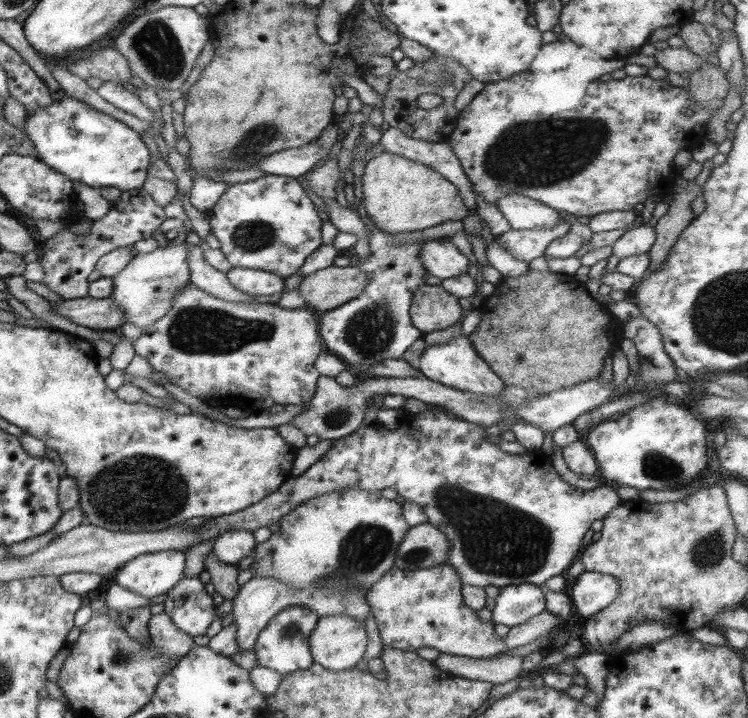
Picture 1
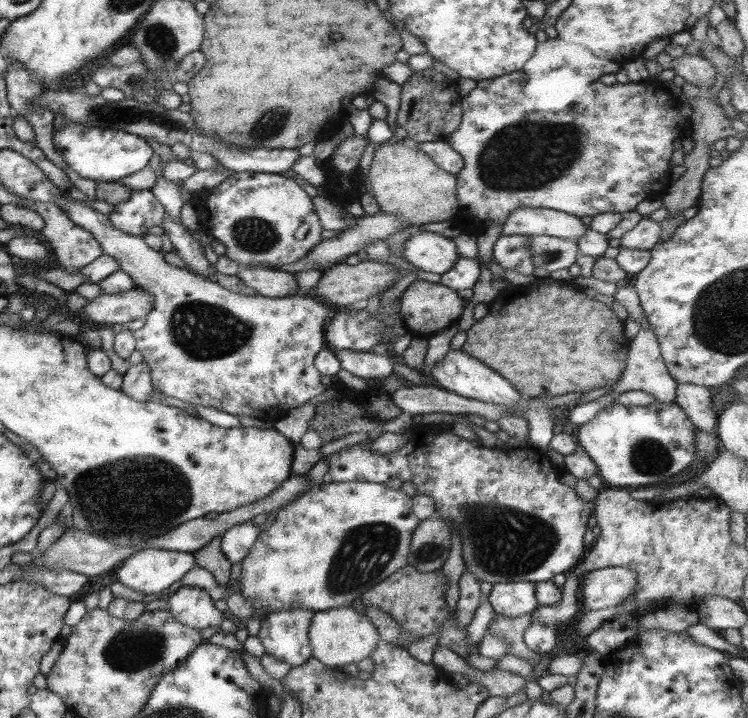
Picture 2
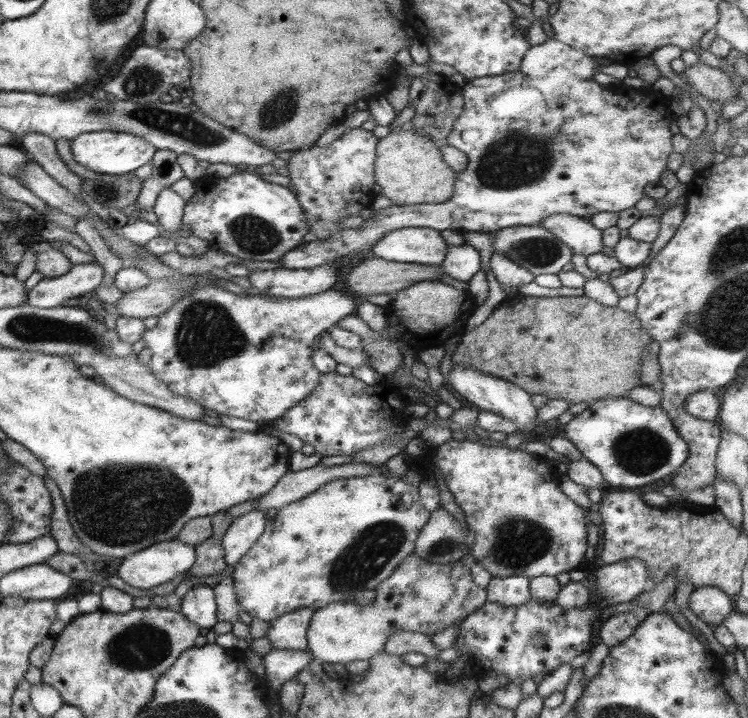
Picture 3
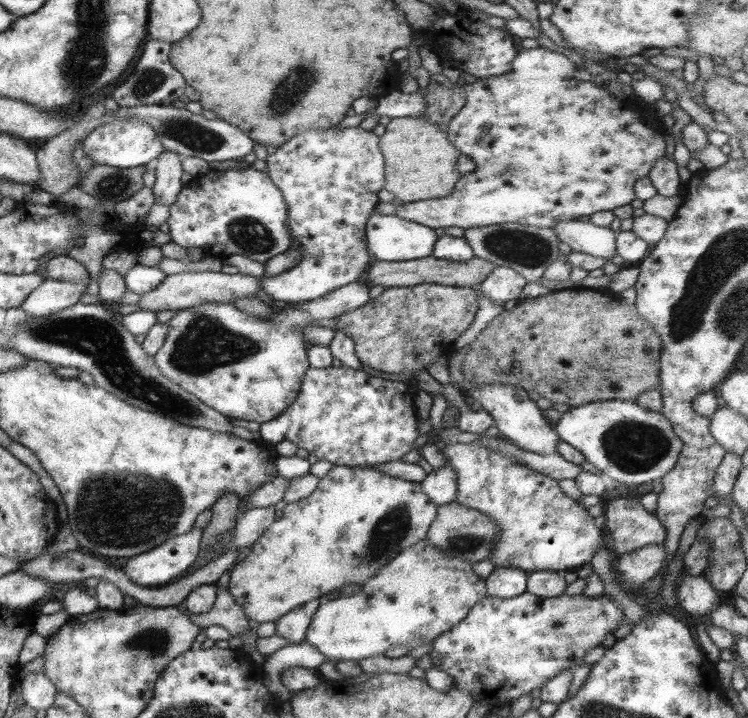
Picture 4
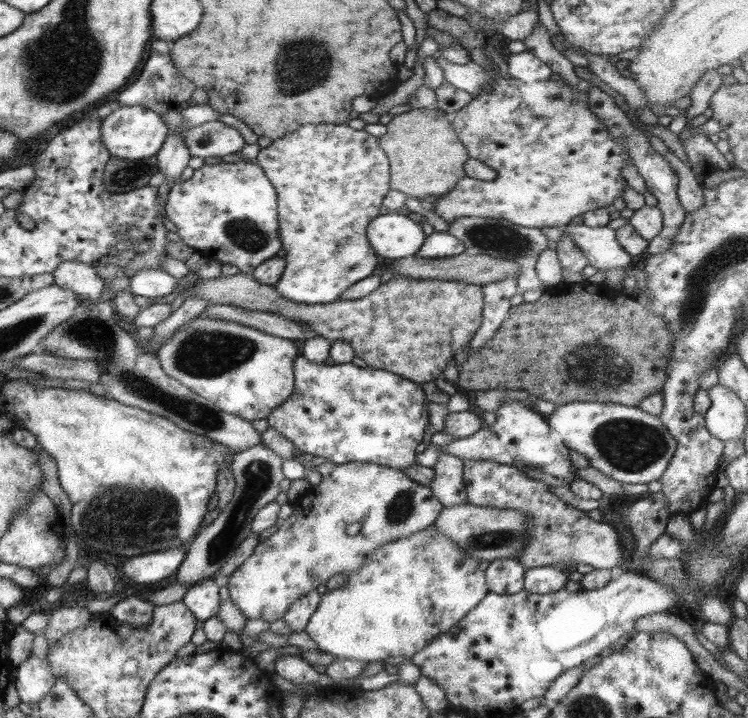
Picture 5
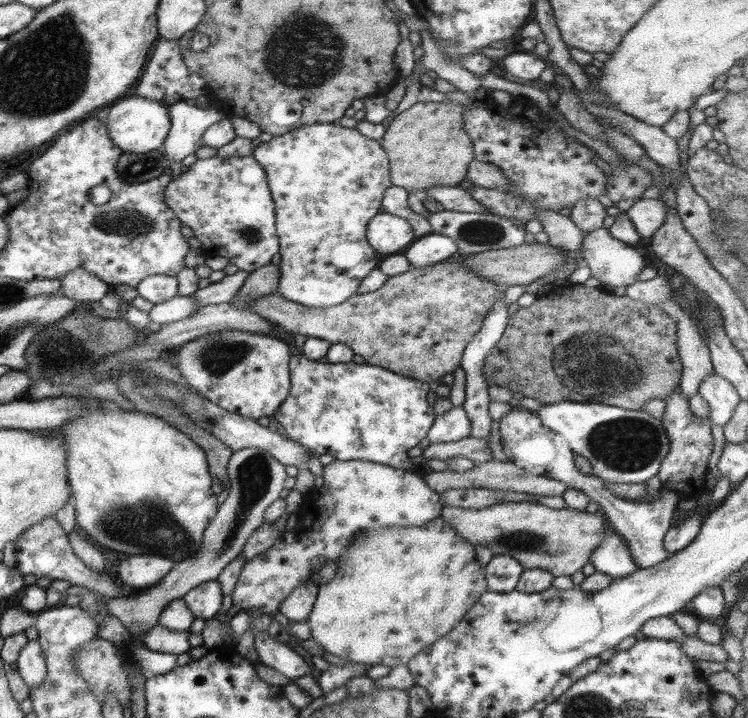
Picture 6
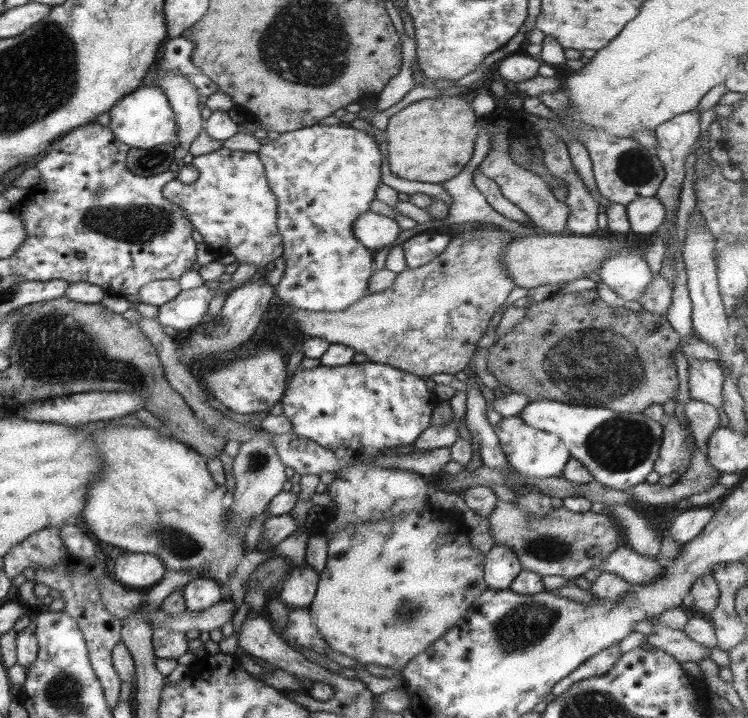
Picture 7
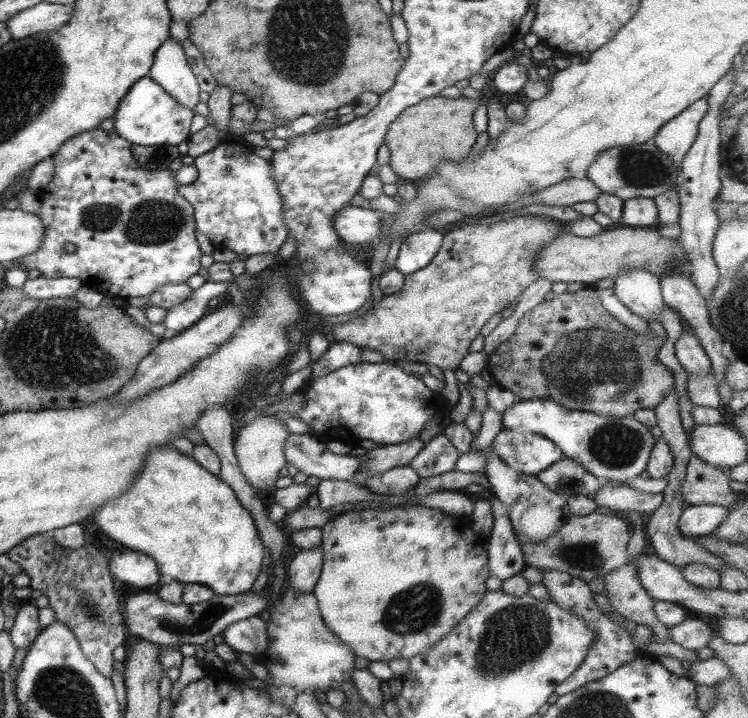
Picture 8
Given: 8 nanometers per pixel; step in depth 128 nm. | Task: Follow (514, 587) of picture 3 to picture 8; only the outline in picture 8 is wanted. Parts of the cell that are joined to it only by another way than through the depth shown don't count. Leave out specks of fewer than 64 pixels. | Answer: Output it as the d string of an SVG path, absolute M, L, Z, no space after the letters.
M495 497L489 498L488 505L493 518L490 536L485 541L488 569L490 576L503 582L517 575L525 566L525 561L522 548L514 537L507 507Z

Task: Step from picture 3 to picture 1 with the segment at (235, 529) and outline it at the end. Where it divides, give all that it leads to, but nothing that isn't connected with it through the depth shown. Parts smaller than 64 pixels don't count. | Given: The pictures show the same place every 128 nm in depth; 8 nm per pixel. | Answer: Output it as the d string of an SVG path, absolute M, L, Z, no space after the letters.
M228 530L214 542L211 553L225 564L237 565L239 559L249 556L256 545L253 535L248 530Z

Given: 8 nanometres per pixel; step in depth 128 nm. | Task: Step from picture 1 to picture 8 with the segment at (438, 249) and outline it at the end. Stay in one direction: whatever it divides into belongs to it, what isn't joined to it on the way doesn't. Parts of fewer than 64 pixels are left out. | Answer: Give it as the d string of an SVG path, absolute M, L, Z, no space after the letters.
M343 206L335 211L330 220L333 232L347 246L356 245L372 239L380 227L380 214L372 209Z

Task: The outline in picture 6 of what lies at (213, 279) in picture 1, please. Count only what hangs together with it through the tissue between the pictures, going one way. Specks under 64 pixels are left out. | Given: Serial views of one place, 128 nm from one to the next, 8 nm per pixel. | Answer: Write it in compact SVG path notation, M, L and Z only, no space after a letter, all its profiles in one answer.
M186 99L176 100L175 104L168 105L170 128L160 151L165 160L181 162L183 158L194 154L199 148L199 139L209 126L226 119L227 114L208 104L207 109L202 106L189 105Z

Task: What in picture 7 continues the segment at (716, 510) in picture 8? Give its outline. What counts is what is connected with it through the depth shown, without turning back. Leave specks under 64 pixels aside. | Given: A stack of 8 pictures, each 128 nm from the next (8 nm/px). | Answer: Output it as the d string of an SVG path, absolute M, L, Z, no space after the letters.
M707 507L687 508L672 520L668 535L676 543L685 544L695 538L714 515Z

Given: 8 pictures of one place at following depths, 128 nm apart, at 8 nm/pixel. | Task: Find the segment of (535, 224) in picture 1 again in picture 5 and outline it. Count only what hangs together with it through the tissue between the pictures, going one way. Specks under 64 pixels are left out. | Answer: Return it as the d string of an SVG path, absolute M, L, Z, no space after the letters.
M566 225L563 232L567 233L577 248L583 253L587 265L596 271L606 271L611 268L627 271L631 266L631 255L623 250L616 241L611 227Z

